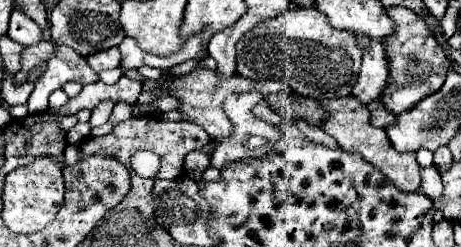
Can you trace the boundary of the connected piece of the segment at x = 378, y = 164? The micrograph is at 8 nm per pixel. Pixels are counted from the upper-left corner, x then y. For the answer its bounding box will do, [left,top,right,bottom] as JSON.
[321,96,421,192]

